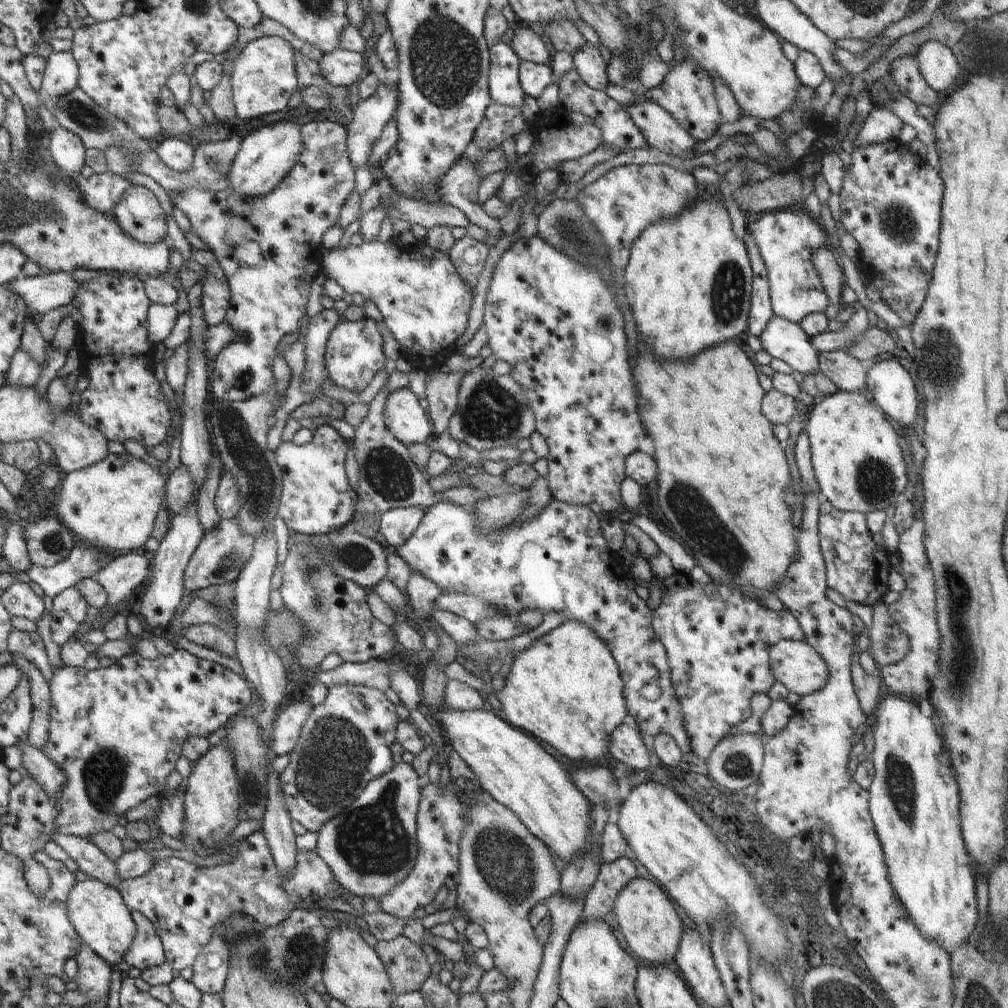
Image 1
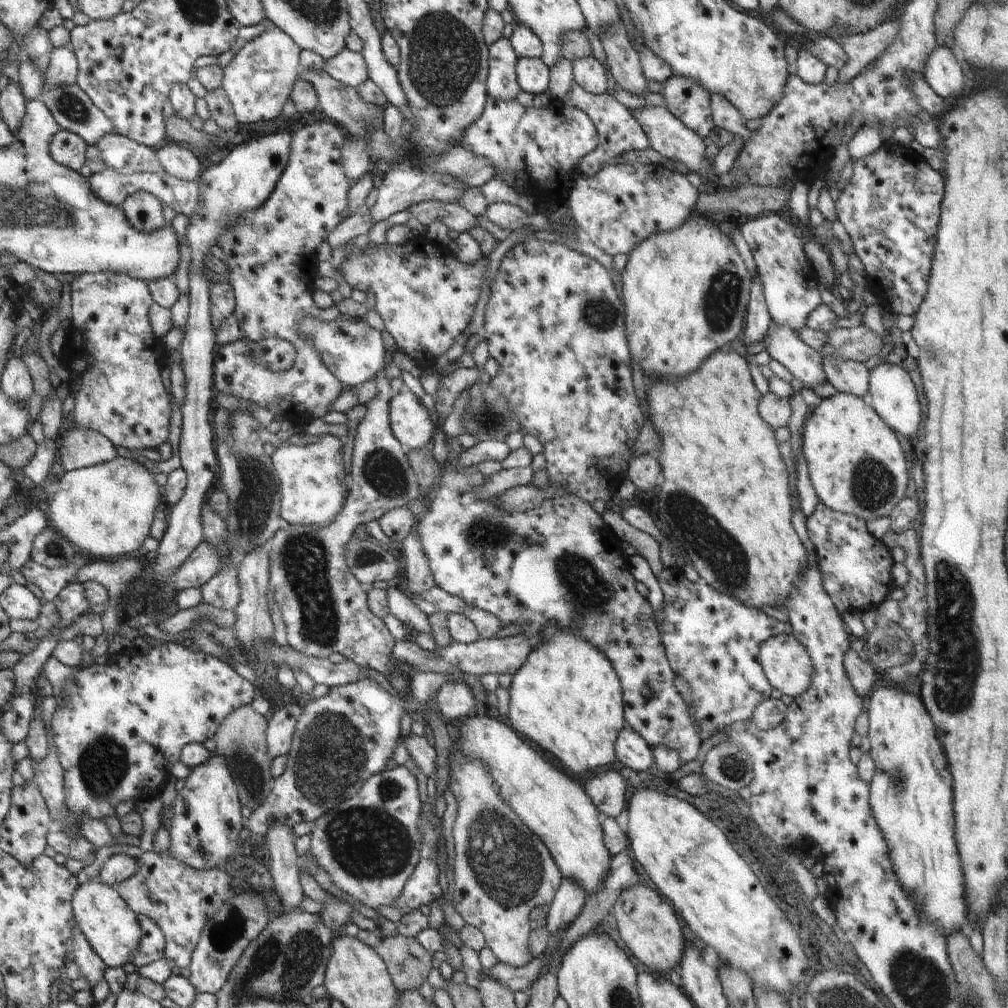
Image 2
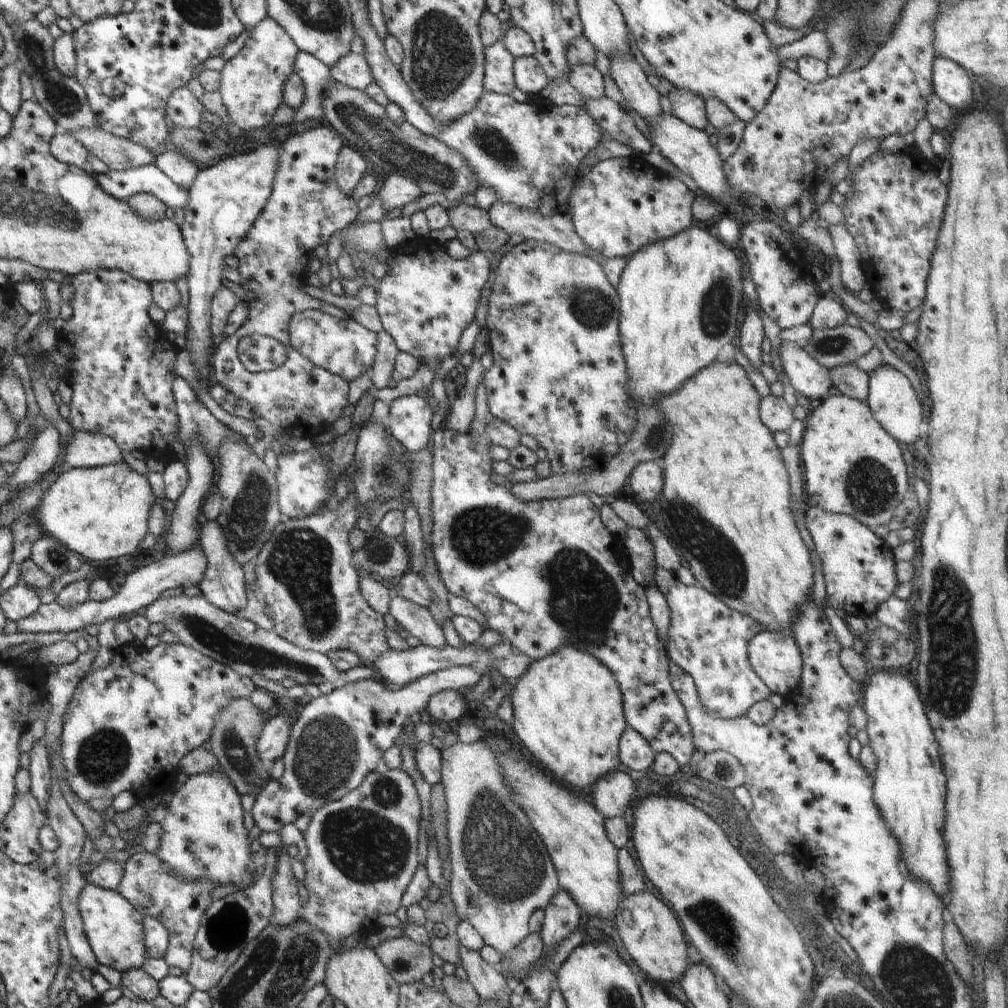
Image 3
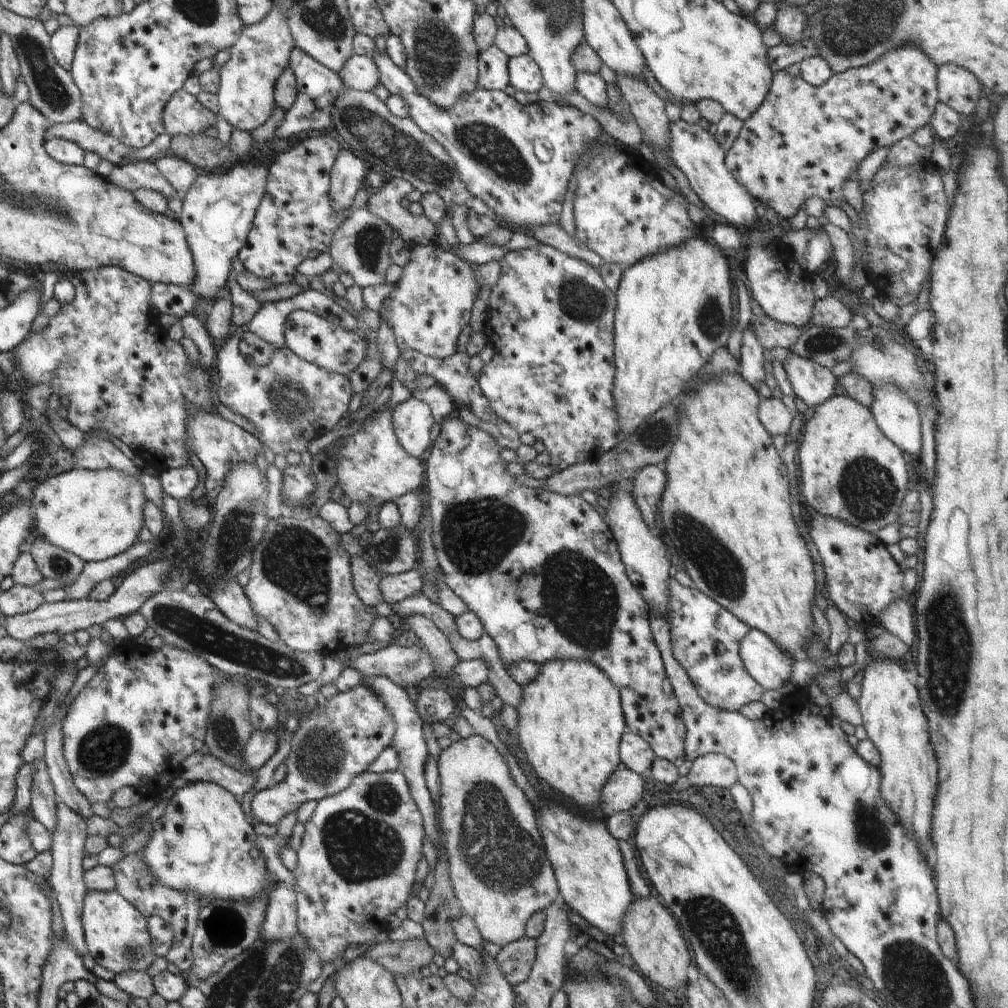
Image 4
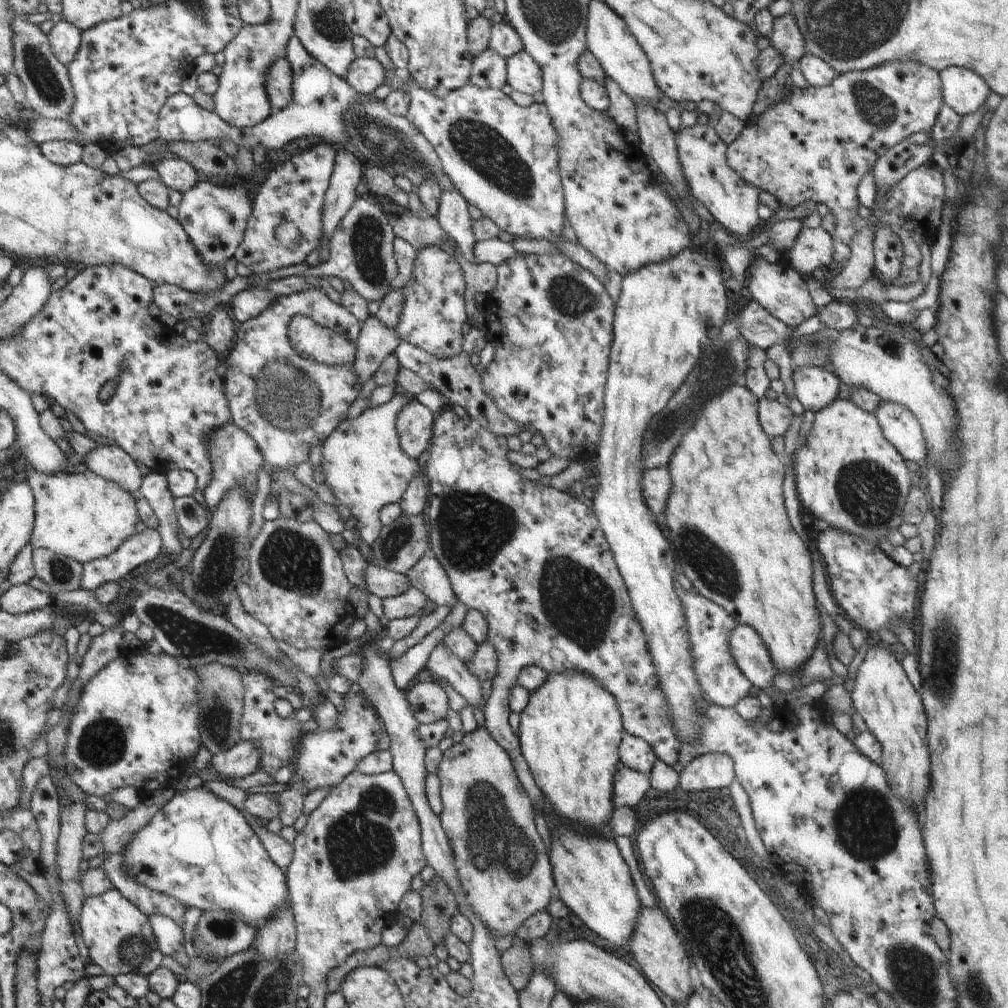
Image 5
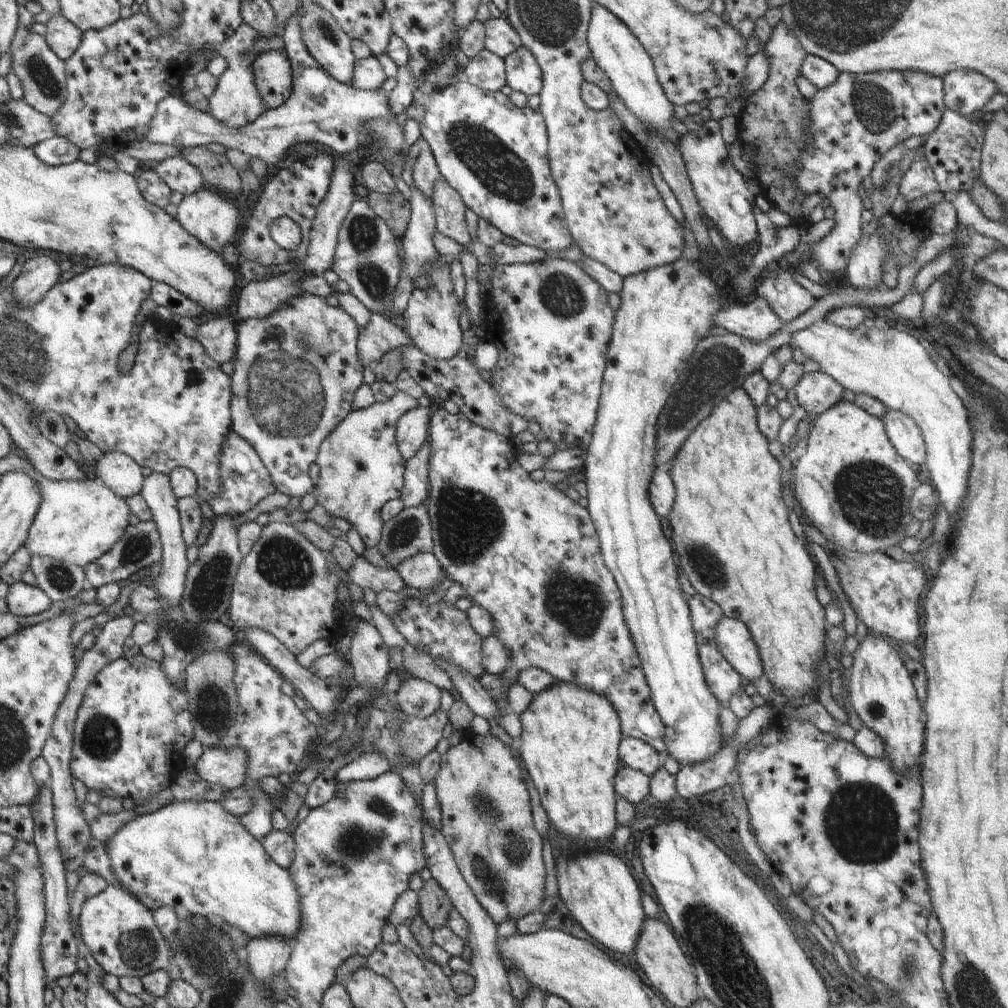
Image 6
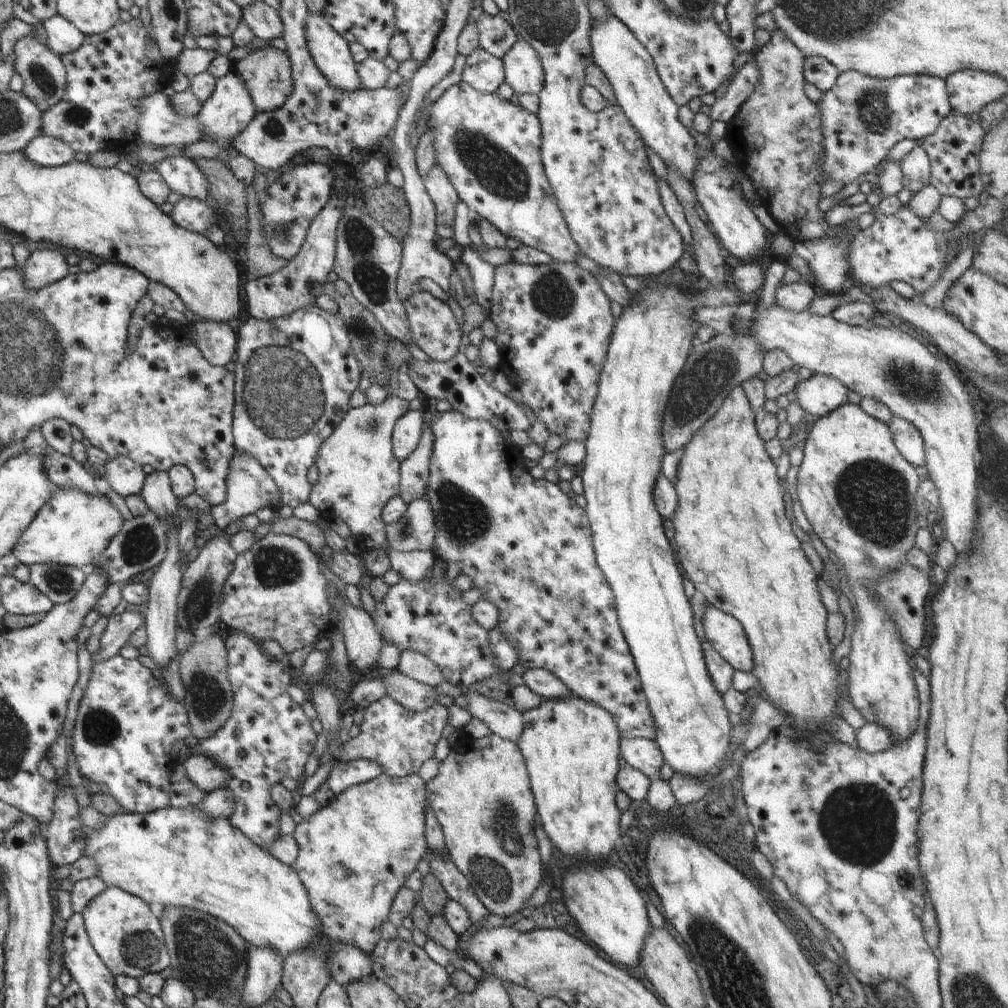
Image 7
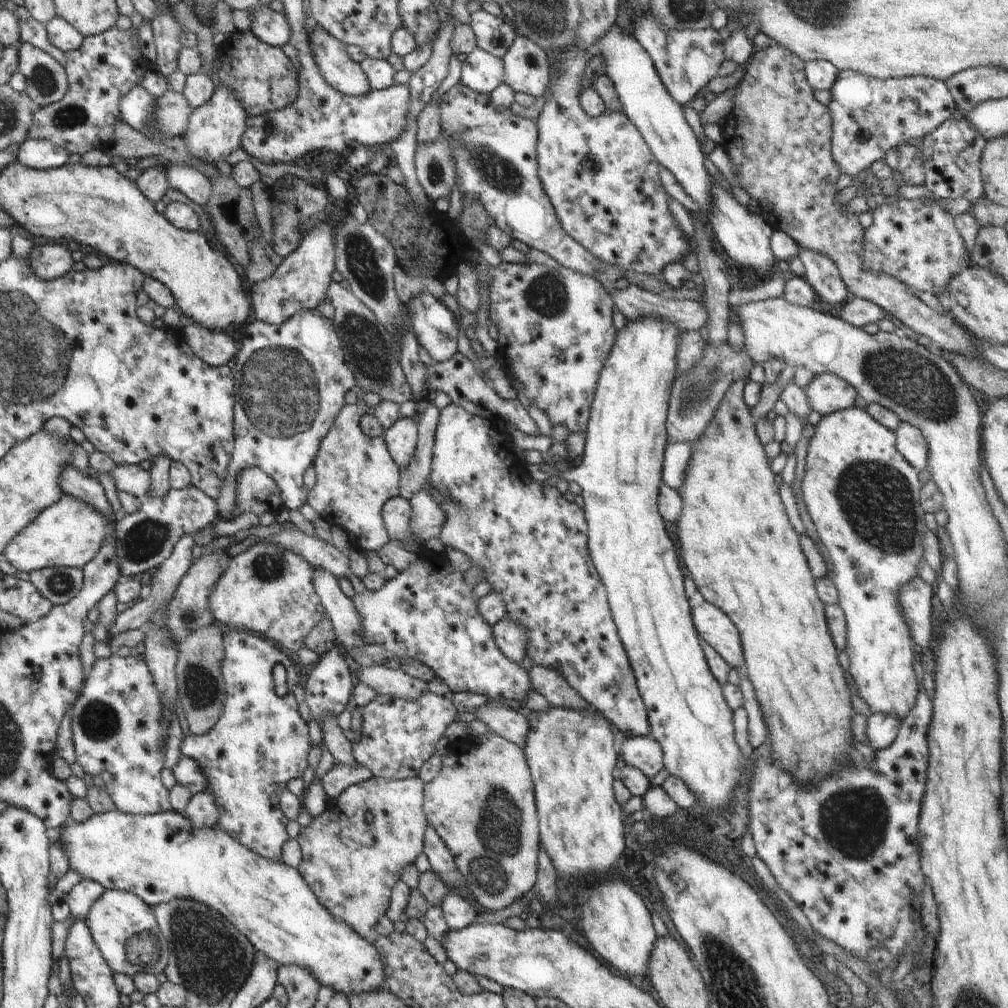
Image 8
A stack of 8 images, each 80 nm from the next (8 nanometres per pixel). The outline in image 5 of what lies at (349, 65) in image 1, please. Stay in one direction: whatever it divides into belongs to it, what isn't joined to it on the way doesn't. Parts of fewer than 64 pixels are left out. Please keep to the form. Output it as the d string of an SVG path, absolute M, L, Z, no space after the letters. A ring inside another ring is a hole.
M356 57L350 63L344 80L356 92L372 95L380 85L385 84L385 68L375 57Z

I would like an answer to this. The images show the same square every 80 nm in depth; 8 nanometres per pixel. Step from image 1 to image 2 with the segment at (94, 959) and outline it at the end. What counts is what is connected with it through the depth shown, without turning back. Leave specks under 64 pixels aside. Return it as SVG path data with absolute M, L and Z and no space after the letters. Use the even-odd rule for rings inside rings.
M77 923L72 926L71 954L73 955L74 963L80 969L81 978L88 980L90 987L93 988L100 980L104 979L106 964L96 956Z

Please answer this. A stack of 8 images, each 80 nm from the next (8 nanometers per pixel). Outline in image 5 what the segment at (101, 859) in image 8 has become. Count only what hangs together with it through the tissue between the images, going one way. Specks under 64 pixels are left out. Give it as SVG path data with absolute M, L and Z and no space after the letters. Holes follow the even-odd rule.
M205 787L176 790L173 798L155 813L150 823L140 830L125 856L125 871L139 883L164 895L170 895L188 908L206 911L222 909L239 916L242 922L256 930L282 905L290 903L287 876L270 858L268 852L244 815L226 800Z

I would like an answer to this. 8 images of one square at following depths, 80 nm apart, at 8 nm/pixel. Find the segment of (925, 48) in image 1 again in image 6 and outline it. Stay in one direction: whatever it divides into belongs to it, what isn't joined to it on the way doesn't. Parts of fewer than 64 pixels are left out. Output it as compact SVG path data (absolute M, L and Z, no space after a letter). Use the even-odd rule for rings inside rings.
M950 71L942 79L945 105L963 117L969 118L998 93L996 84L976 71Z

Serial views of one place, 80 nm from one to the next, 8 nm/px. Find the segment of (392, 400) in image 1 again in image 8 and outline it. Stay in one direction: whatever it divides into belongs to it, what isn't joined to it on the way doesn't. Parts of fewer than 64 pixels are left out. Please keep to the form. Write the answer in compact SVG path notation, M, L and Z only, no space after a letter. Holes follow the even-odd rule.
M401 418L390 429L386 429L384 442L394 463L404 470L416 452L418 442L417 422L415 418Z

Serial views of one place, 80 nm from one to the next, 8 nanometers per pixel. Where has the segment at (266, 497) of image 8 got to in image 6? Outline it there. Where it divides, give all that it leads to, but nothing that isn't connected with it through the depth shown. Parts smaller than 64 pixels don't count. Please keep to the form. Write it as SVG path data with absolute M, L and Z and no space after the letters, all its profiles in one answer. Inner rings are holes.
M230 428L227 437L224 437L221 453L219 454L221 478L221 495L212 496L208 503L214 514L219 517L232 513L242 514L254 508L268 494L275 492L273 480L269 470L263 465L256 449L242 436Z

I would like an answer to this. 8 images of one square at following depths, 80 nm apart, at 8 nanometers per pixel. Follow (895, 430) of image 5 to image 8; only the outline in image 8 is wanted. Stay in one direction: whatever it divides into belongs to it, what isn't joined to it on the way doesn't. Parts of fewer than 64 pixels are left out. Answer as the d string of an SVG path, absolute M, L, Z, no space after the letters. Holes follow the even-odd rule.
M902 422L895 432L896 447L904 459L918 471L928 470L928 444L916 429Z

